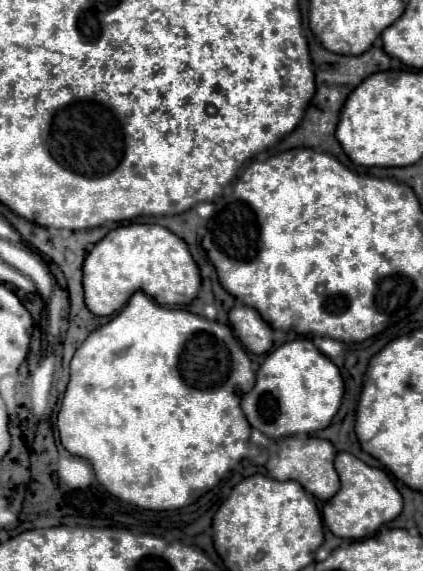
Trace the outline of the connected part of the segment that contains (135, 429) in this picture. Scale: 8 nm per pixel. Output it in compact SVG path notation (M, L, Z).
M136 292L126 304L126 308L112 322L96 328L76 350L70 364L70 384L66 388L62 408L58 412L60 440L70 454L86 458L92 464L92 468L96 466L96 480L116 498L146 510L176 510L192 504L202 494L212 490L222 480L222 476L240 462L238 442L246 442L250 438L250 424L240 408L240 396L236 396L236 388L246 392L252 386L254 386L254 372L250 368L250 358L226 324L208 320L188 310L164 308L144 292Z

